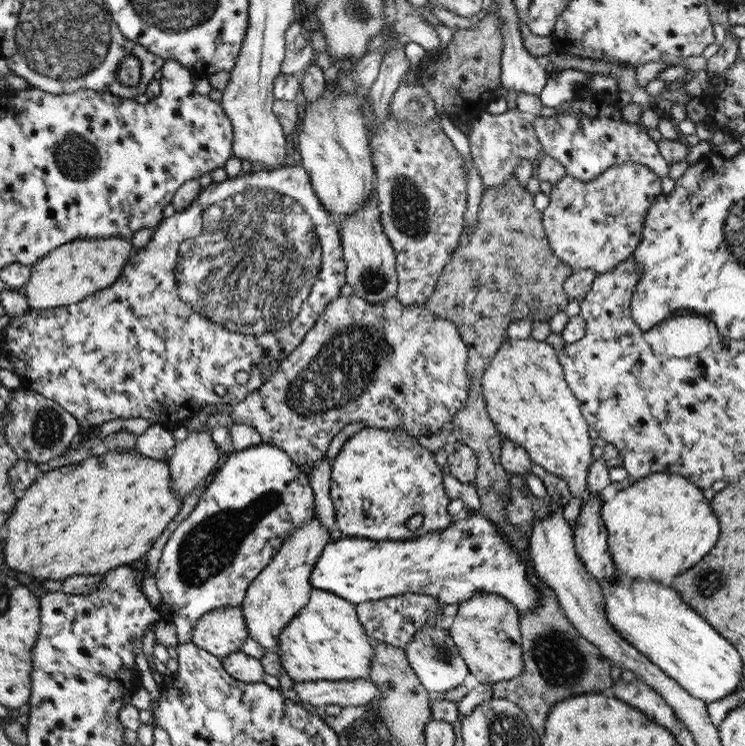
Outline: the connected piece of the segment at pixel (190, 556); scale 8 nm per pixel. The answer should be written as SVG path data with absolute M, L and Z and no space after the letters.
M264 442L246 450L233 451L230 455L226 456L222 461L219 469L215 471L214 479L211 484L205 488L202 496L199 498L196 507L188 515L188 517L178 525L176 530L170 535L159 561L158 572L155 574L156 584L160 594L162 594L162 604L160 610L162 612L172 612L172 622L177 628L178 645L192 641L193 627L198 624L198 620L212 610L224 608L224 606L238 606L242 605L246 592L250 583L268 566L272 558L276 556L276 552L282 548L284 540L298 528L302 528L304 524L308 524L314 518L315 498L314 492L311 488L309 477L302 472L301 468L292 462L292 459L277 446L266 444Z

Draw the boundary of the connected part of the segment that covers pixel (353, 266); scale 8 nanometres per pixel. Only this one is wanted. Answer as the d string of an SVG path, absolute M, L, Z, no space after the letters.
M372 191L372 195L364 199L361 208L354 214L336 217L334 222L339 229L343 259L346 264L346 281L352 287L354 295L368 299L372 303L396 296L398 290L396 258L381 224L375 192Z

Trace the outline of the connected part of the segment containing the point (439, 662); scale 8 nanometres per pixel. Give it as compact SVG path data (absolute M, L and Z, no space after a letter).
M424 623L408 641L405 653L407 659L416 673L418 680L424 686L424 689L431 695L441 695L449 690L461 686L462 682L469 673L466 661L460 655L460 651L454 644L448 629L440 627L438 623L434 626Z

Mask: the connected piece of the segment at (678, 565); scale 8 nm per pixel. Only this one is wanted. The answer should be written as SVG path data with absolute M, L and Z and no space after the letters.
M652 473L626 489L621 489L600 507L600 516L606 526L607 545L610 556L621 574L644 582L660 582L670 587L672 578L698 564L718 542L720 526L710 504L704 500L703 490L690 479L670 473Z

